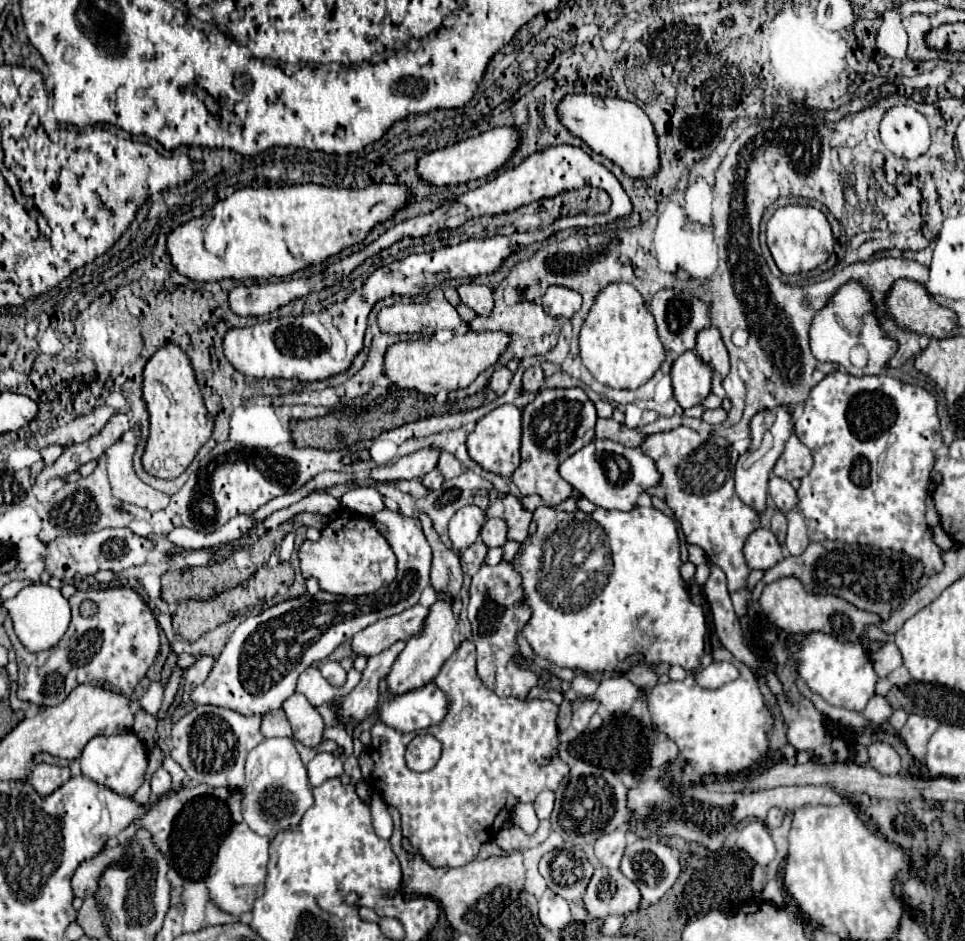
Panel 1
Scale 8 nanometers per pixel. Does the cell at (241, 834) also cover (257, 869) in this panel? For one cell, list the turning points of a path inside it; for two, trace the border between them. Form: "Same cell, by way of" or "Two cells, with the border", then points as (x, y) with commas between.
Same cell, by way of (249, 853)

